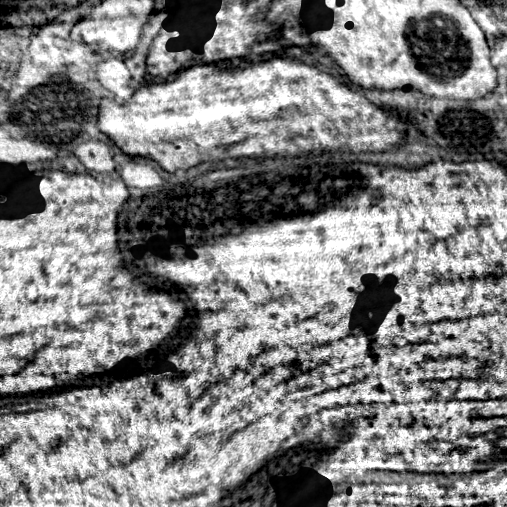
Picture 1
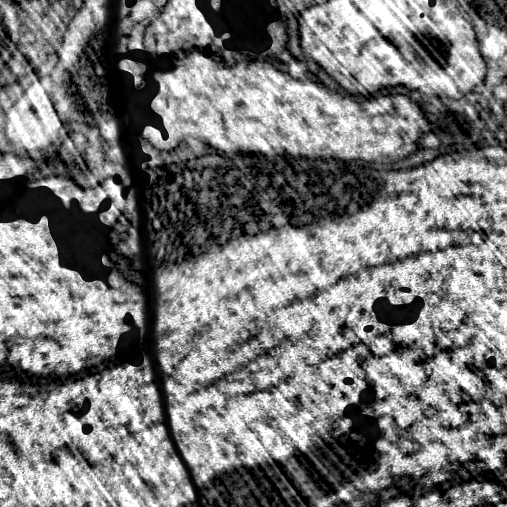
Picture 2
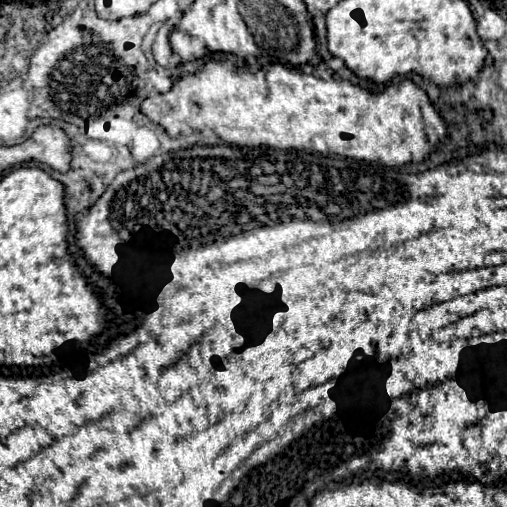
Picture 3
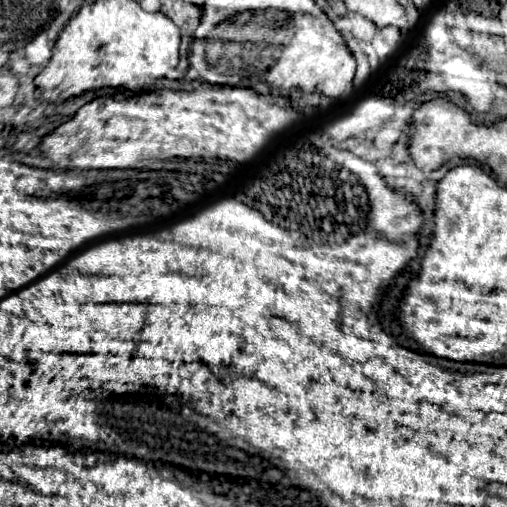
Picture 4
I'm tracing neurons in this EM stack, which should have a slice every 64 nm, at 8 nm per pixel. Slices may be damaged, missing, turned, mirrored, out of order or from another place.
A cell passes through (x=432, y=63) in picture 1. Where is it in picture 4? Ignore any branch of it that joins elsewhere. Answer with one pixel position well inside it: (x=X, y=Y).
(x=119, y=44)

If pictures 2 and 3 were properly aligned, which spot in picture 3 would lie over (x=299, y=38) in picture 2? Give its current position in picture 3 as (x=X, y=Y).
(x=321, y=41)

